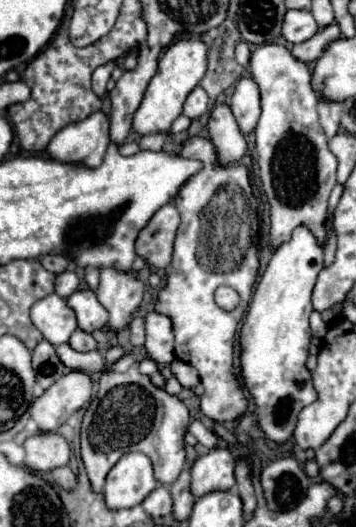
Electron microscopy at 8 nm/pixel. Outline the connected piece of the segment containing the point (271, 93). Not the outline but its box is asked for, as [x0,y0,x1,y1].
[249,43,337,247]

